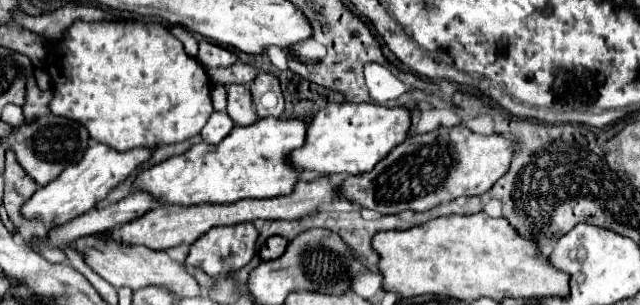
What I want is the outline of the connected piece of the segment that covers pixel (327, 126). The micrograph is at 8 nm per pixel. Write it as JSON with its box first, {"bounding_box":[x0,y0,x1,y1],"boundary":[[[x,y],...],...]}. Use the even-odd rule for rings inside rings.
{"bounding_box":[290,103,410,175],"boundary":[[[330,103],[310,121],[304,147],[290,153],[290,163],[298,171],[318,171],[322,175],[360,175],[382,161],[410,129],[408,107],[384,107],[378,103]]]}

